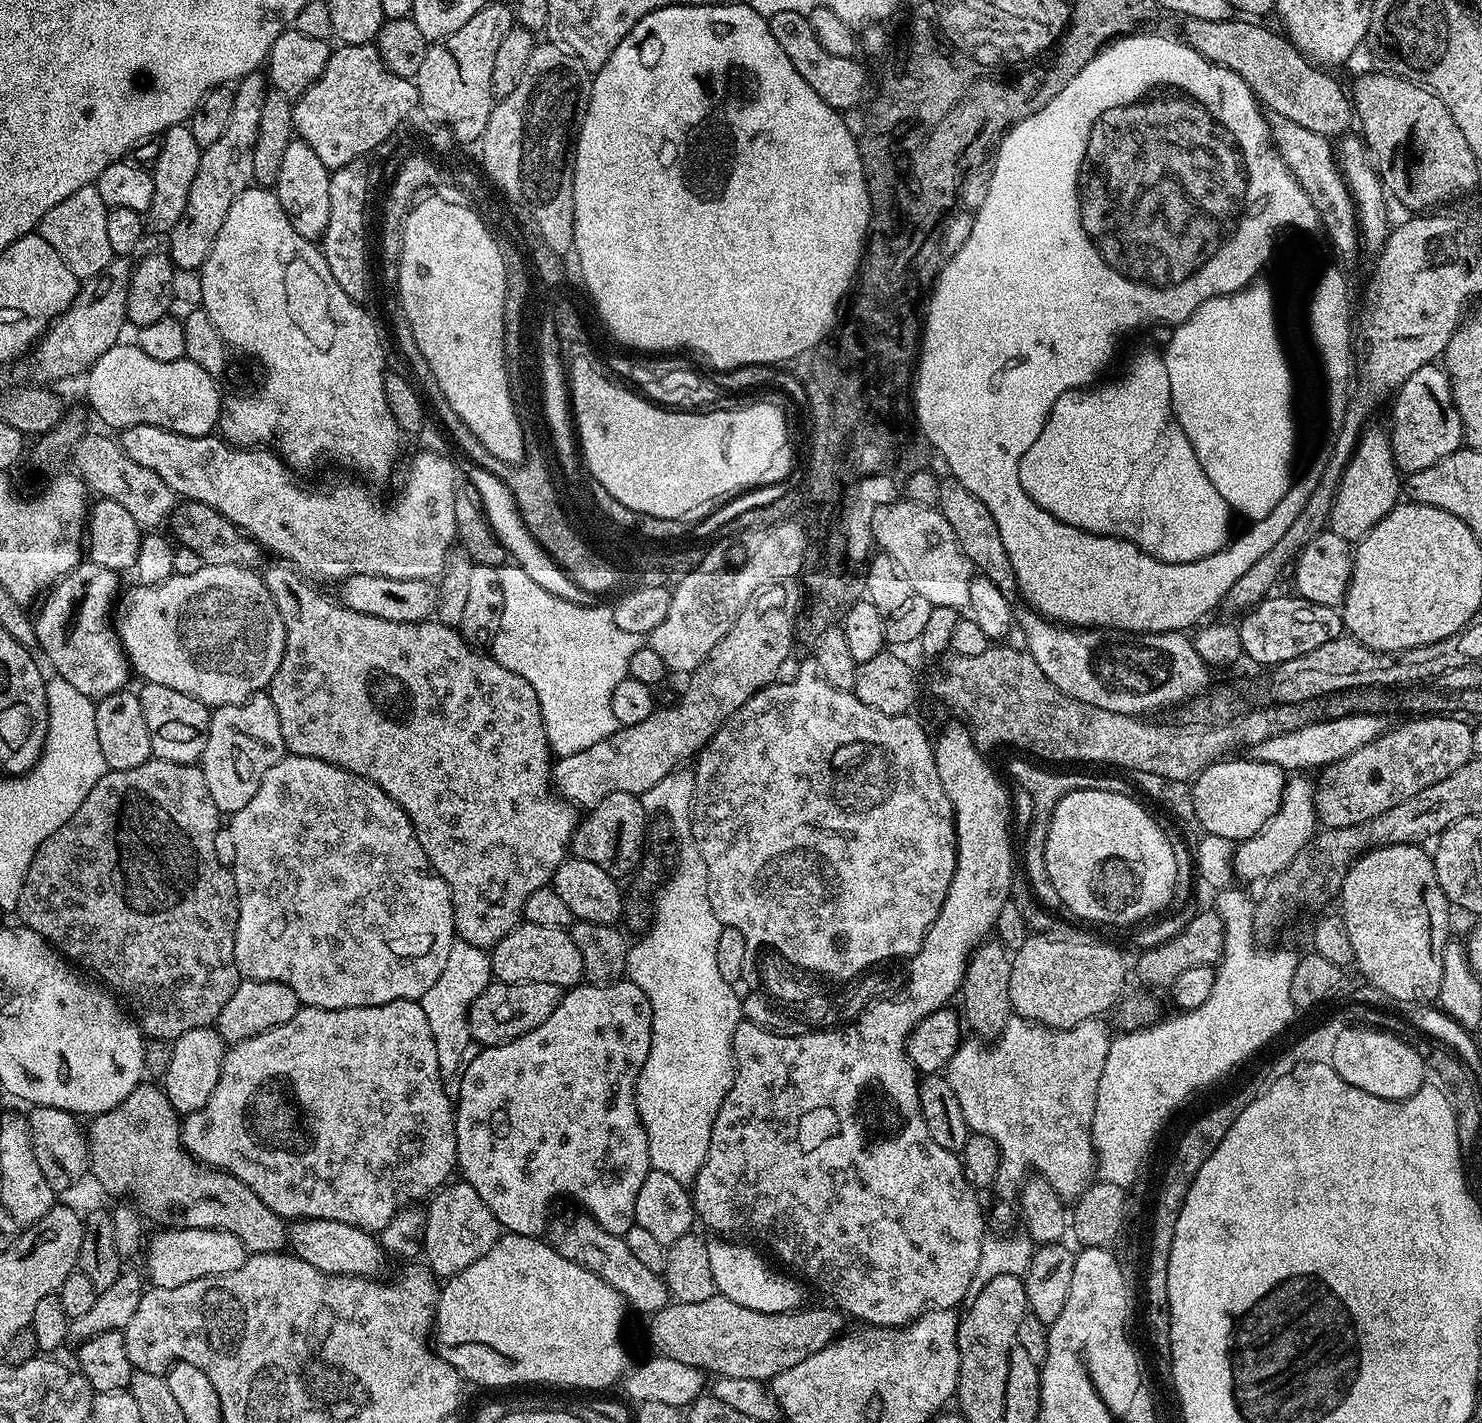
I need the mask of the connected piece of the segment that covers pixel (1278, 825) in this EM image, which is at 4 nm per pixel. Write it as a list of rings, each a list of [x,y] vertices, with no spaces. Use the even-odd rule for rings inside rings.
[[[1292,774],[1285,779],[1284,789],[1282,790],[1282,802],[1278,810],[1248,840],[1241,840],[1235,845],[1232,854],[1232,871],[1237,877],[1244,880],[1267,881],[1269,878],[1276,876],[1302,850],[1308,845],[1313,836],[1318,831],[1318,817],[1316,815],[1316,789],[1313,781],[1308,781],[1309,777],[1304,774]]]

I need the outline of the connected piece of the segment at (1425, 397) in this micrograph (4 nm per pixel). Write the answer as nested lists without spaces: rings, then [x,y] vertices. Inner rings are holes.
[[[1433,362],[1422,366],[1422,370],[1414,370],[1404,385],[1396,389],[1391,404],[1392,456],[1401,473],[1426,470],[1426,466],[1434,466],[1434,462],[1454,454],[1462,446],[1464,427],[1454,406],[1450,378],[1439,363]]]

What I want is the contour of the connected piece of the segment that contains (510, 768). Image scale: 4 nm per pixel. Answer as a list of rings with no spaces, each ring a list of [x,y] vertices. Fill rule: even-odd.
[[[283,562],[272,563],[276,564],[263,569],[262,575],[266,590],[270,590],[270,598],[274,598],[278,605],[278,614],[282,614],[282,626],[286,626],[286,650],[282,654],[282,662],[278,662],[274,678],[267,686],[266,694],[274,702],[274,710],[278,710],[278,726],[282,726],[285,749],[291,755],[318,758],[322,762],[330,762],[342,770],[358,774],[374,782],[374,786],[378,786],[391,800],[398,802],[400,809],[410,818],[431,871],[441,876],[452,892],[452,913],[457,937],[470,942],[470,946],[475,948],[495,948],[498,941],[509,936],[516,929],[516,925],[521,923],[526,898],[530,898],[534,890],[551,885],[553,874],[569,855],[572,836],[578,823],[577,809],[550,791],[554,753],[548,746],[534,686],[530,686],[526,678],[514,674],[514,670],[506,670],[506,666],[502,666],[487,651],[477,650],[457,629],[440,624],[436,618],[417,624],[386,622],[386,618],[374,618],[370,614],[355,612],[335,599],[327,600],[316,589],[319,587],[309,583],[295,568]]]

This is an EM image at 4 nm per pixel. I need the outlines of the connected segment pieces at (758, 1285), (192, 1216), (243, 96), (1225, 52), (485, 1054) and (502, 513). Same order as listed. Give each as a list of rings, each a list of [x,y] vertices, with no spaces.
[[[728,1238],[708,1240],[710,1270],[714,1273],[714,1286],[717,1293],[730,1298],[730,1302],[738,1302],[738,1306],[746,1306],[750,1310],[758,1310],[766,1314],[803,1309],[806,1304],[803,1288],[805,1285],[795,1275],[779,1267],[768,1268],[767,1262],[755,1250],[757,1251],[755,1247],[747,1246],[742,1242],[733,1242]]]
[[[142,1082],[114,1110],[91,1117],[89,1124],[90,1176],[110,1195],[131,1198],[149,1221],[160,1224],[156,1226],[229,1232],[252,1254],[285,1251],[288,1224],[284,1217],[274,1214],[246,1182],[195,1160],[184,1149],[181,1117],[170,1106],[163,1087]]]
[[[260,70],[243,76],[235,85],[234,110],[230,113],[230,122],[226,122],[226,130],[222,130],[218,142],[201,151],[198,174],[194,174],[190,195],[186,197],[186,210],[178,226],[174,226],[174,230],[166,236],[172,247],[172,263],[177,269],[185,268],[195,273],[204,267],[214,246],[214,238],[218,238],[218,230],[222,230],[222,222],[226,222],[226,210],[230,210],[230,206],[234,206],[234,198],[238,198],[238,194],[242,194],[253,183],[254,144],[258,137],[263,102],[269,91],[270,81]]]
[[[1187,18],[1183,24],[1183,43],[1202,54],[1202,58],[1226,70],[1234,70],[1234,74],[1250,86],[1257,100],[1265,109],[1270,108],[1273,115],[1285,117],[1306,130],[1329,138],[1343,137],[1351,124],[1353,127],[1354,109],[1349,93],[1334,77],[1324,73],[1327,71],[1308,61],[1286,36],[1263,28],[1260,25],[1263,23],[1248,18],[1218,22],[1209,22],[1207,18]]]
[[[621,978],[610,984],[589,984],[581,982],[574,988],[569,988],[561,995],[558,1010],[542,1022],[542,1026],[534,1026],[526,1034],[514,1038],[505,1044],[494,1044],[479,1049],[480,1053],[463,1065],[459,1073],[460,1100],[455,1101],[456,1109],[456,1162],[463,1183],[474,1186],[478,1190],[478,1198],[490,1206],[490,1214],[500,1224],[505,1233],[513,1236],[541,1235],[540,1231],[547,1229],[550,1224],[548,1203],[555,1196],[573,1196],[579,1207],[588,1215],[594,1217],[598,1226],[615,1236],[626,1235],[636,1222],[634,1202],[638,1202],[638,1190],[642,1190],[642,1182],[646,1182],[652,1163],[648,1157],[648,1139],[646,1130],[640,1121],[636,1109],[636,1079],[640,1077],[642,1066],[646,1066],[646,1058],[650,1054],[652,1041],[652,1011],[646,994],[631,980]]]
[[[469,463],[467,467],[467,483],[472,484],[474,490],[478,490],[478,494],[482,497],[482,506],[486,506],[486,518],[490,522],[494,534],[507,550],[511,563],[526,570],[529,578],[536,585],[542,586],[542,590],[554,594],[554,598],[566,598],[566,602],[574,602],[575,604],[593,603],[594,597],[586,590],[582,590],[582,586],[574,586],[574,582],[557,566],[554,558],[550,558],[550,554],[546,554],[546,550],[542,550],[542,546],[533,538],[530,530],[526,530],[526,526],[518,514],[514,494],[510,494],[508,487],[498,478],[494,478],[494,474],[490,474],[490,470],[482,470],[482,466]]]

